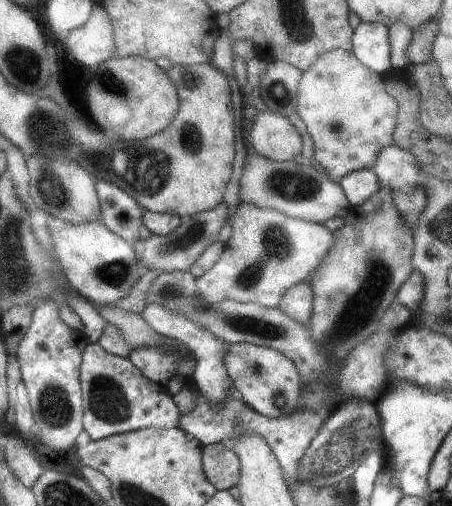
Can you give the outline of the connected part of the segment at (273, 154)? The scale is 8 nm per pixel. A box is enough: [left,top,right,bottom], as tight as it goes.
[249,110,303,162]

